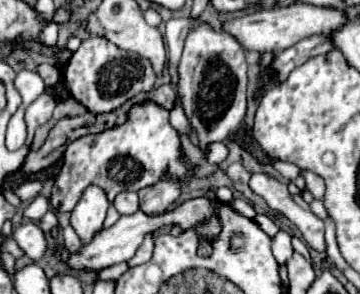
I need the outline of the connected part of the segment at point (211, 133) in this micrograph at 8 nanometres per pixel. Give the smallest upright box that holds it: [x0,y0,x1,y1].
[179,21,247,149]

